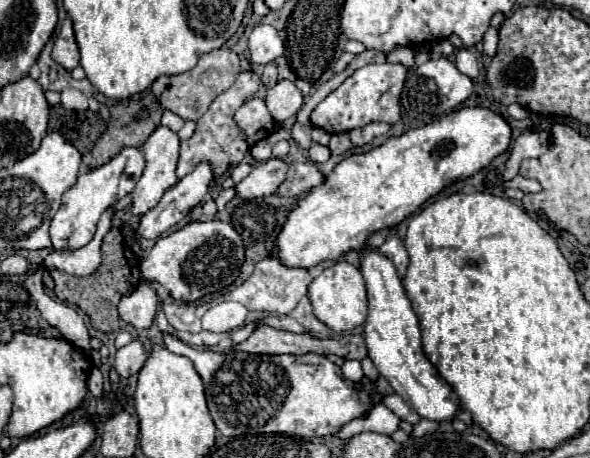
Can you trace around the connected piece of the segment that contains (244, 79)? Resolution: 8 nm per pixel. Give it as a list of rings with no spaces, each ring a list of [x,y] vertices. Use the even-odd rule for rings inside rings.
[[[246,71],[246,73],[240,73],[236,83],[224,91],[222,95],[218,95],[212,105],[208,107],[208,111],[204,113],[204,117],[198,119],[196,123],[196,131],[194,135],[188,139],[188,141],[182,141],[180,145],[180,159],[178,159],[178,175],[184,177],[188,175],[200,161],[210,161],[212,163],[212,169],[214,169],[214,175],[220,175],[224,173],[230,165],[238,165],[246,155],[248,155],[248,145],[242,137],[242,131],[236,127],[234,123],[234,111],[250,97],[256,95],[258,87],[260,87],[260,77],[254,73],[254,71]]]

